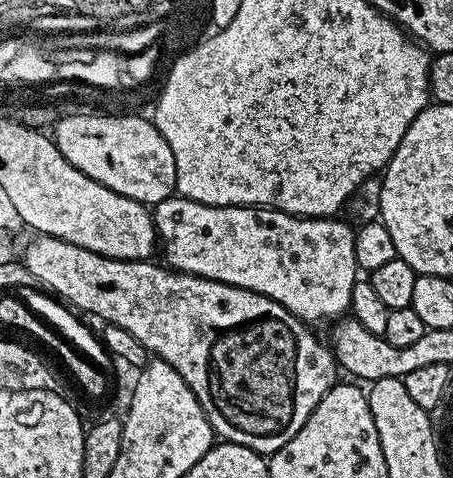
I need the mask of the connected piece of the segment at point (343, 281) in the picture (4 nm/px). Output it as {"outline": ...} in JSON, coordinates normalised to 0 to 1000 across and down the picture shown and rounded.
{"outline":[[[391,408],[338,431],[336,452],[353,529],[366,536],[364,552],[377,565],[578,613],[678,676],[709,663],[744,665],[773,644],[777,600],[792,586],[795,565],[781,523],[784,481],[770,460],[746,462],[744,452],[653,454],[647,446],[594,433],[461,429]]]}

